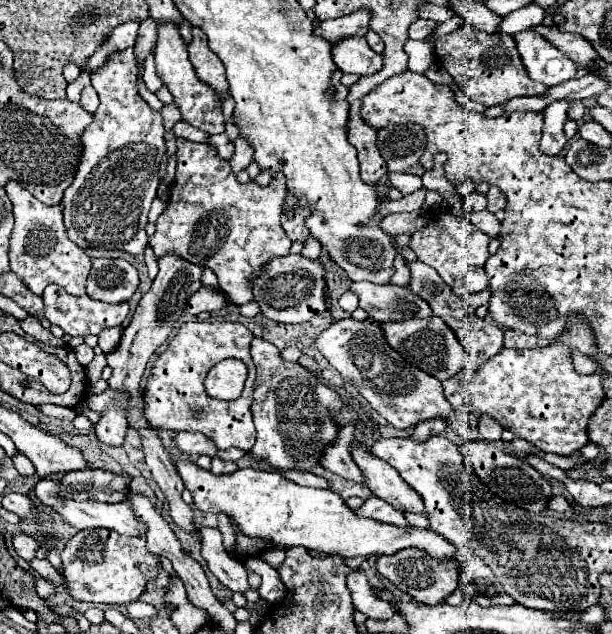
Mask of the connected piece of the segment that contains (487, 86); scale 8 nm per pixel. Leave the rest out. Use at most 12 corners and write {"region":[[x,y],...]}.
{"region":[[470,24],[434,54],[484,106],[546,92],[528,80],[508,34]]}

